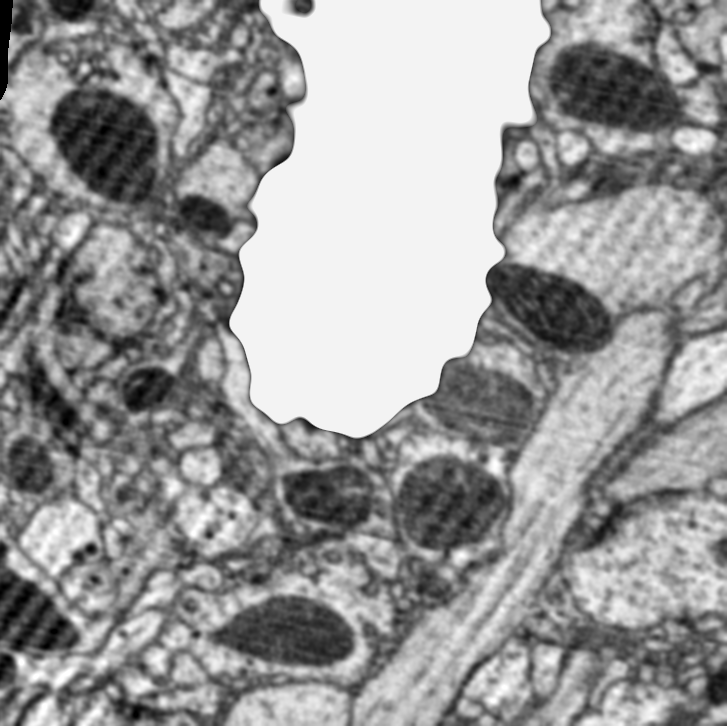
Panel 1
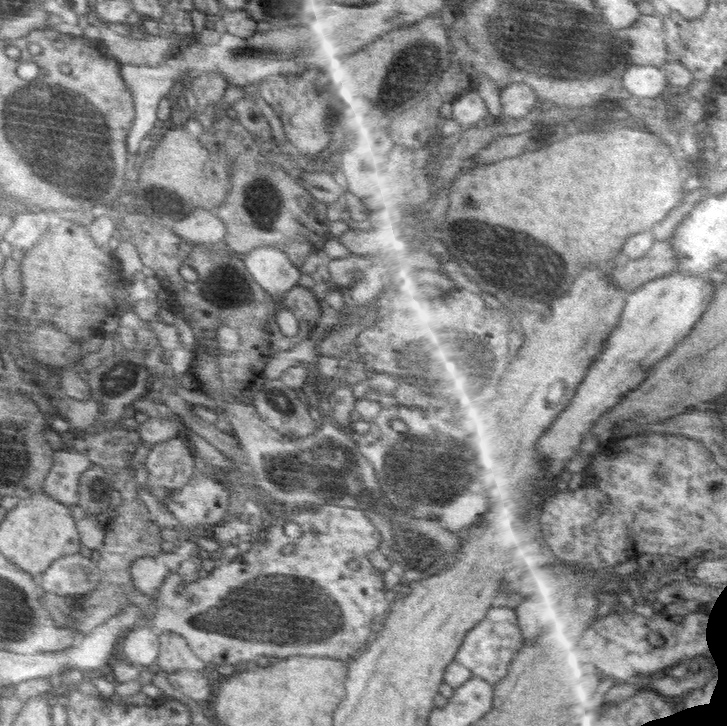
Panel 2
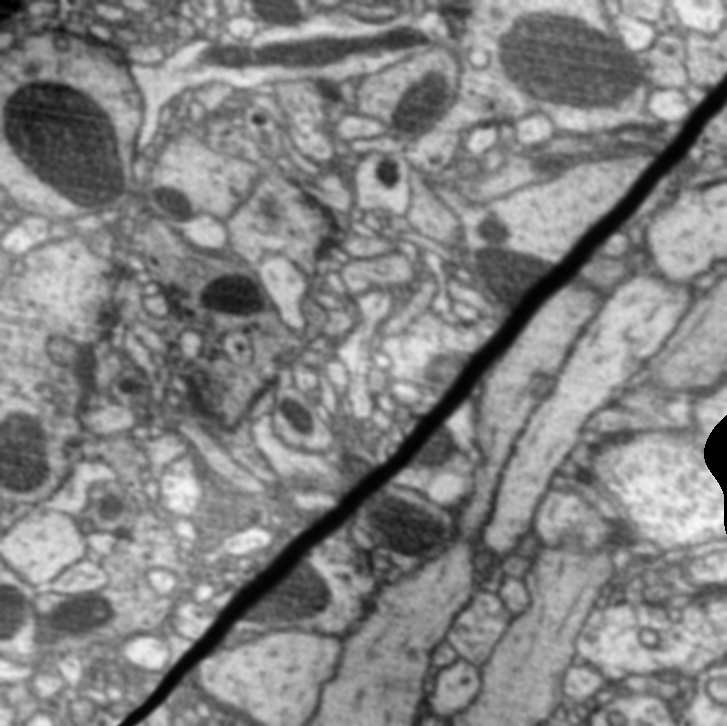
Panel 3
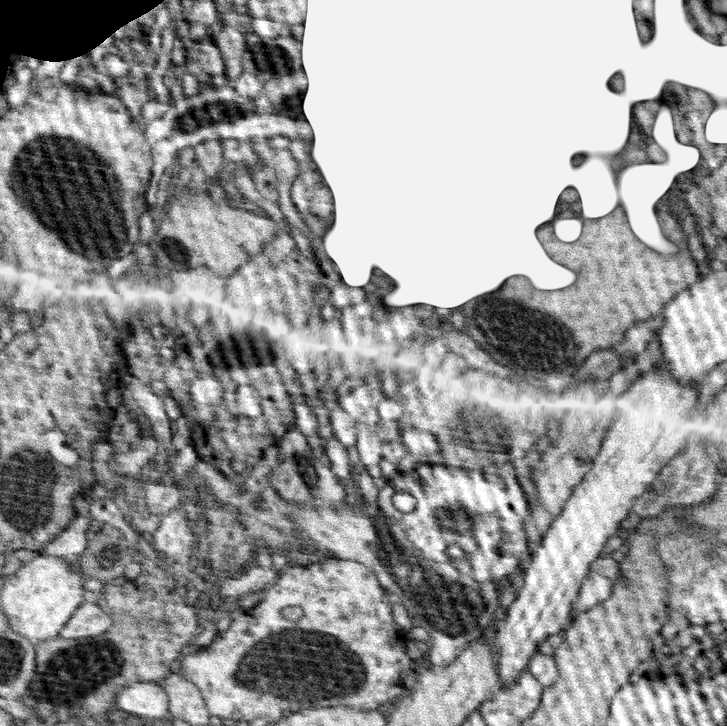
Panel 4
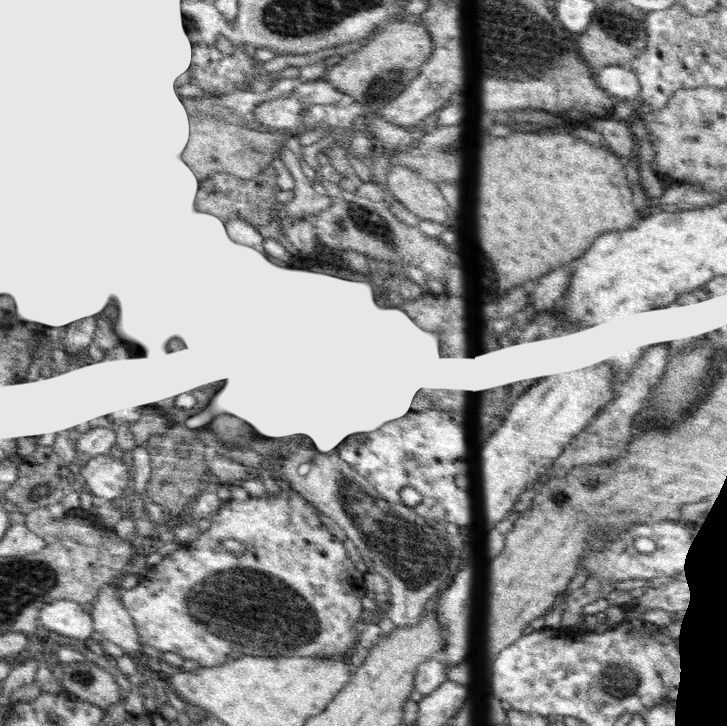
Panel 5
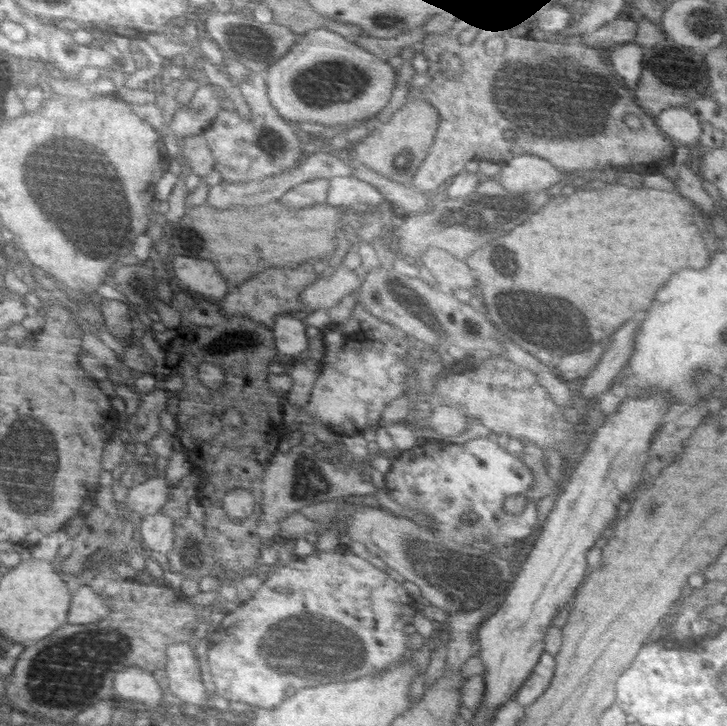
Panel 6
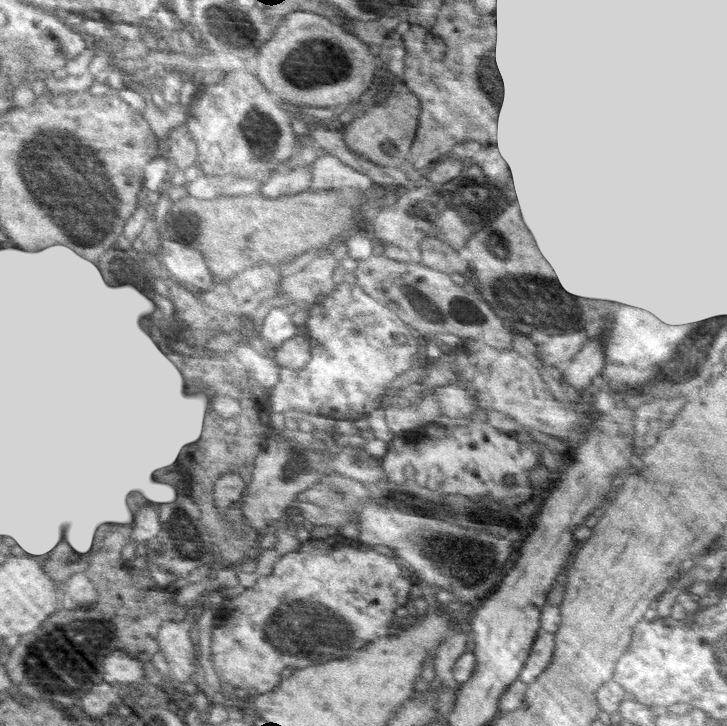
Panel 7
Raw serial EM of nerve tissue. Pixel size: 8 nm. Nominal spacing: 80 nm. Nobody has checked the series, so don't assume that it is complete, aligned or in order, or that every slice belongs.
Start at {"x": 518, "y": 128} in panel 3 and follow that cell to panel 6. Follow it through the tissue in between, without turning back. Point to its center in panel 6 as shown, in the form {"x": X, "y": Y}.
{"x": 526, "y": 173}

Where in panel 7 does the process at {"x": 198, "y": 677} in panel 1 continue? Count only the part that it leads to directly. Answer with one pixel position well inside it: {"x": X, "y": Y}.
{"x": 175, "y": 640}

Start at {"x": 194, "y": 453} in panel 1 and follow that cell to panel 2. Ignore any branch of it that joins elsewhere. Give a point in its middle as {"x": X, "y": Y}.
{"x": 171, "y": 466}

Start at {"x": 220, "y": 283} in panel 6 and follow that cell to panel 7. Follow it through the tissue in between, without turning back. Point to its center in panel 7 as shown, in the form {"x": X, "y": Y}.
{"x": 185, "y": 265}

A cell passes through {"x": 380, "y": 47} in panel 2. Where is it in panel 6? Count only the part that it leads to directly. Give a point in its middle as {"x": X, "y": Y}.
{"x": 397, "y": 151}

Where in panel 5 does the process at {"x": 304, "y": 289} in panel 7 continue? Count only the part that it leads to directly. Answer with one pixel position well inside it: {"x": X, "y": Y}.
{"x": 308, "y": 202}

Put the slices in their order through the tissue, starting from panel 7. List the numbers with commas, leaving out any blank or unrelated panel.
7, 6, 5, 4, 3, 2, 1

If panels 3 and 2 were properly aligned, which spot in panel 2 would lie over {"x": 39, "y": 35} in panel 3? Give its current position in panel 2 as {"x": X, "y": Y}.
{"x": 37, "y": 37}

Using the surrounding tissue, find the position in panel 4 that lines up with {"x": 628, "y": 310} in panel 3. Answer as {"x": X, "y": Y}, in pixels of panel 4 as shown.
{"x": 651, "y": 392}

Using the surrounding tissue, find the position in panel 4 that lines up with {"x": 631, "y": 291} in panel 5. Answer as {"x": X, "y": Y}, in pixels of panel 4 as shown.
{"x": 700, "y": 352}

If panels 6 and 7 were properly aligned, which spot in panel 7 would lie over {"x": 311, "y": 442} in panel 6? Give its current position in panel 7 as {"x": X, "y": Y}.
{"x": 302, "y": 425}

